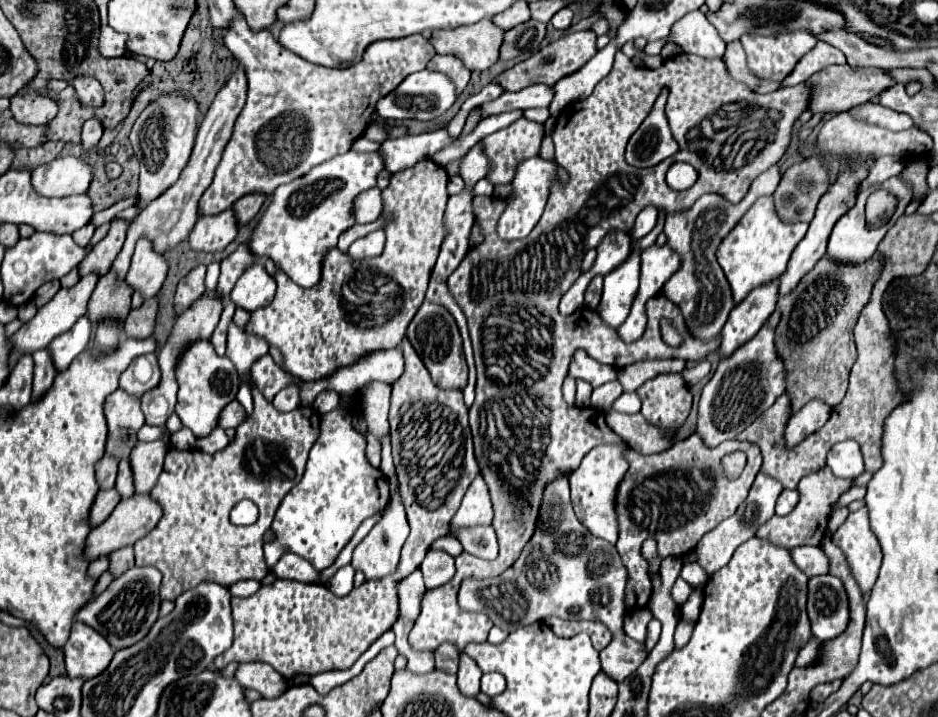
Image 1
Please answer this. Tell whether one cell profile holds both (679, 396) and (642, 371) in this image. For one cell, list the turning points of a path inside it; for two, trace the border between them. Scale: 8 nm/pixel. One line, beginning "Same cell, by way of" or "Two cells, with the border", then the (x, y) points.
Two cells, with the border (636, 392), (641, 386), (643, 386), (645, 382), (651, 381), (653, 378), (656, 378), (661, 374), (681, 373)

